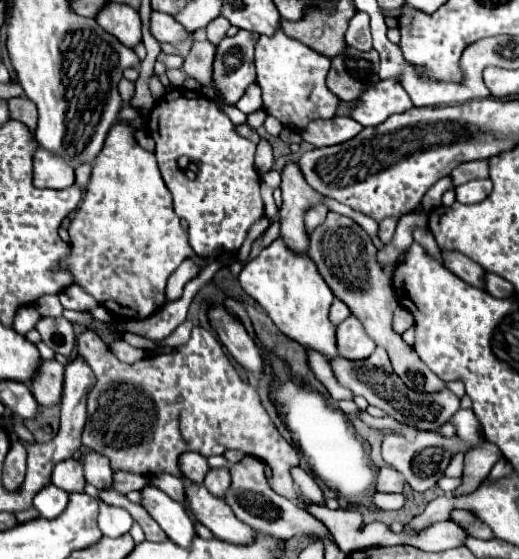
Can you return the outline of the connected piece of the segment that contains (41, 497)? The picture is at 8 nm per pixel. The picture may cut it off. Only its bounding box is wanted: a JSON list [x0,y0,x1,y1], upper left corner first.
[33,484,69,520]

